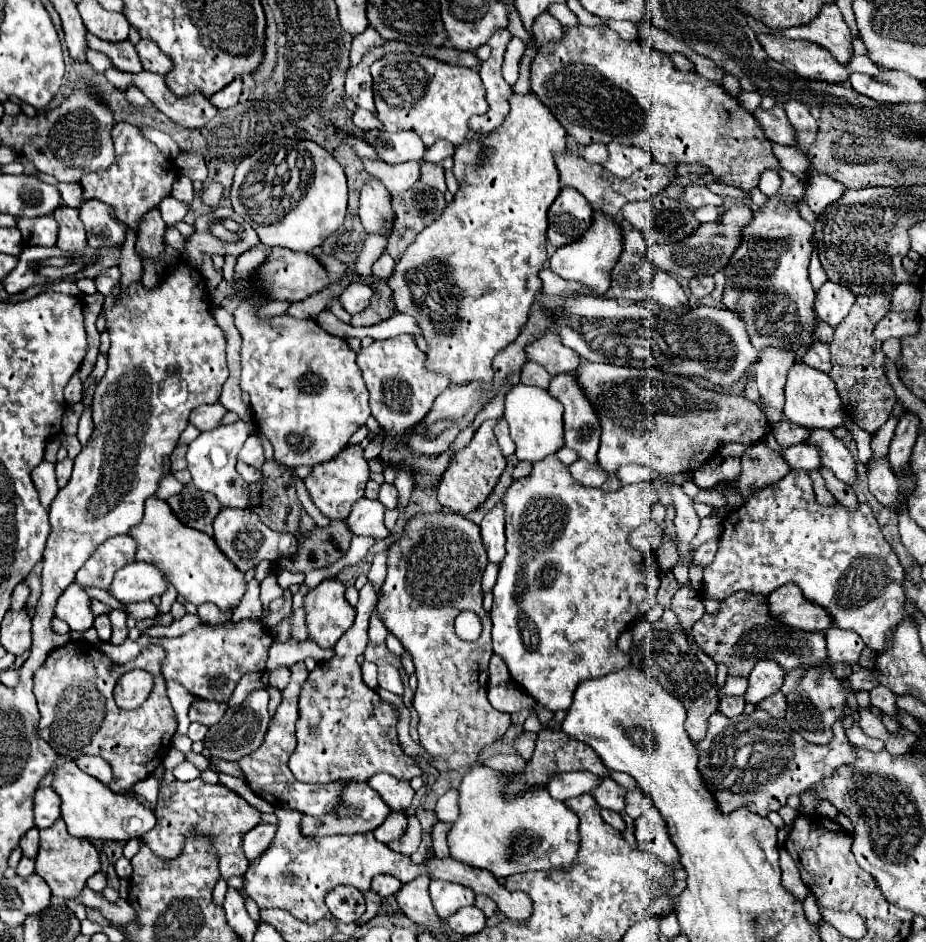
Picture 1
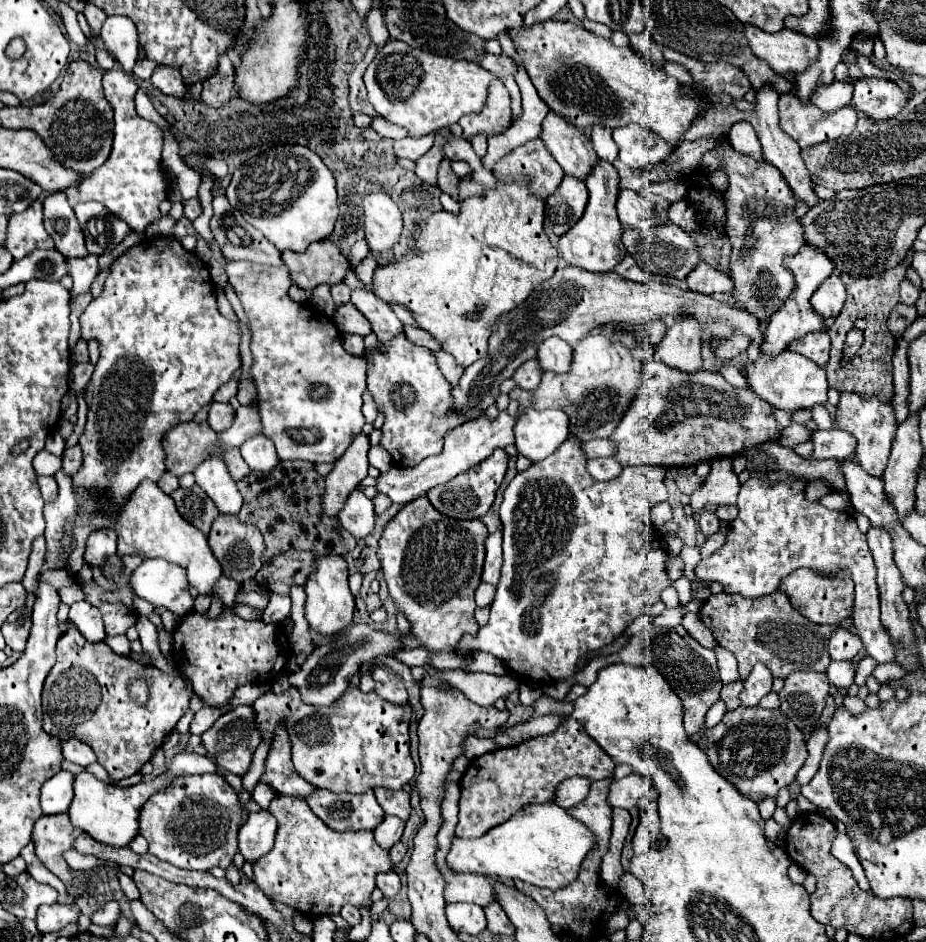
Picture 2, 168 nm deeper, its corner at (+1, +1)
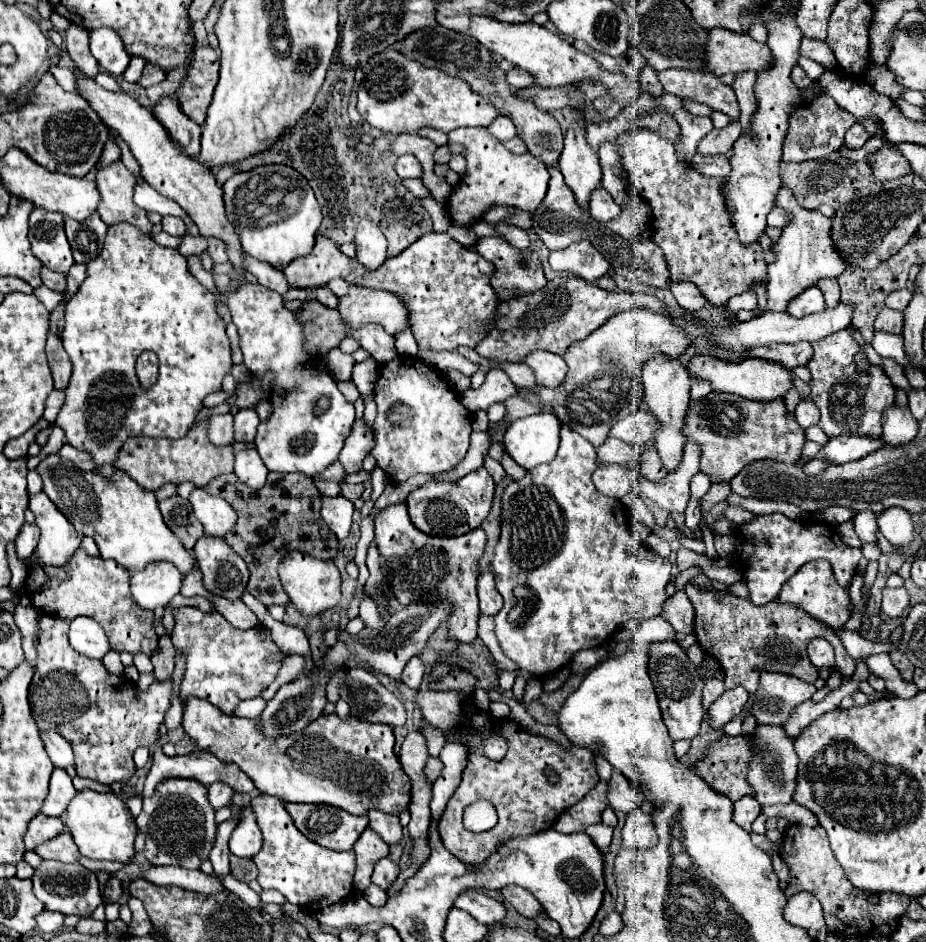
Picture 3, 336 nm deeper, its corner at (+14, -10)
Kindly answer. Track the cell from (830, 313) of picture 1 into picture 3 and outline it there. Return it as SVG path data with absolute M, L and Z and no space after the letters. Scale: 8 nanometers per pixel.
M812 286L812 288L806 288L804 294L792 298L788 302L786 312L792 314L792 316L796 316L796 318L802 318L802 316L808 316L808 314L814 314L814 312L824 310L824 306L826 304L824 304L822 292L816 286Z

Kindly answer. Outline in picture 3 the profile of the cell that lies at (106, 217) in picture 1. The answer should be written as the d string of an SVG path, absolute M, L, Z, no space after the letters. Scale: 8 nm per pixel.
M96 212L82 222L66 218L64 228L66 228L66 236L72 246L76 262L88 264L102 252L108 226L100 220L100 216Z

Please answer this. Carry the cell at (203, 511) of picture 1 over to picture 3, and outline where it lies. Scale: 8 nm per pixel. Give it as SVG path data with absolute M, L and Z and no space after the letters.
M172 496L166 498L162 502L158 502L160 512L164 516L166 526L180 538L180 542L184 544L184 548L188 552L192 552L194 544L198 538L202 538L202 524L196 520L192 506L186 498L180 496Z

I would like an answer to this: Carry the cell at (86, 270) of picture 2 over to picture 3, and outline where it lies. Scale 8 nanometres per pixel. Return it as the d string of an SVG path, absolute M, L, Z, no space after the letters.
M42 268L40 270L40 276L42 276L42 284L48 286L50 290L58 290L58 292L64 292L66 290L66 276L64 274L58 274L54 270Z

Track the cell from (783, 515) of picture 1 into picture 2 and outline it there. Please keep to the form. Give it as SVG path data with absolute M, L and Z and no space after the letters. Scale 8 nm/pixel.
M749 477L739 491L737 507L739 515L729 523L727 539L721 549L717 549L711 557L703 559L695 573L705 581L717 581L723 585L725 593L739 593L743 597L761 597L767 593L777 591L783 577L789 573L805 567L811 571L817 571L827 577L835 577L841 571L849 571L851 579L855 583L855 599L853 599L853 611L851 611L851 625L857 629L857 635L861 637L867 655L871 655L877 663L889 663L893 661L893 645L889 635L885 633L881 619L879 619L879 589L875 581L875 563L867 547L867 535L859 531L857 521L853 515L843 511L829 511L817 503L807 501L805 487L809 481L803 477L795 481L783 481L783 483L767 483L755 477Z

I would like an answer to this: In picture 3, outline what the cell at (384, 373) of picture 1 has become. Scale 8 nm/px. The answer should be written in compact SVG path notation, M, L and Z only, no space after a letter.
M398 356L384 364L374 394L378 416L374 422L376 446L372 456L392 482L404 482L416 474L436 478L456 468L470 446L472 416L442 374L416 356Z

